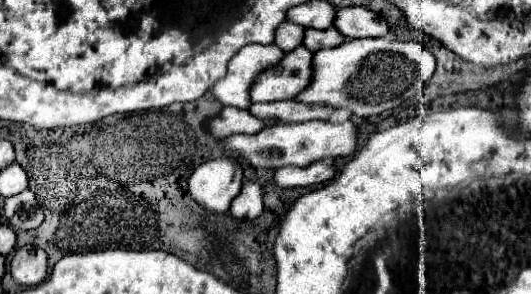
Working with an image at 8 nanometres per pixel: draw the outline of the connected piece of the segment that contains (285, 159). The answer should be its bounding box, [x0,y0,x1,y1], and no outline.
[223,120,357,168]

